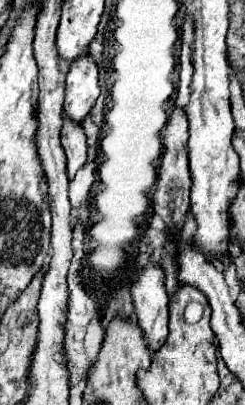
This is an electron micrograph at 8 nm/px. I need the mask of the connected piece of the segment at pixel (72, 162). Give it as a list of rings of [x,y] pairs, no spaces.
[[[62,114],[62,148],[68,160],[68,178],[72,180],[74,174],[84,166],[86,162],[86,136],[82,130],[82,124],[70,122],[66,114]]]

